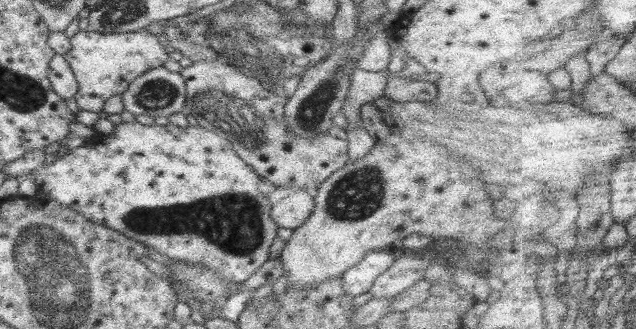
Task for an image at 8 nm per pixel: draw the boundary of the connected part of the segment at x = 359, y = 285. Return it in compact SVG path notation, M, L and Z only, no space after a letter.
M374 250L365 254L357 265L342 273L343 291L351 297L368 293L373 288L374 279L394 262L392 253Z

